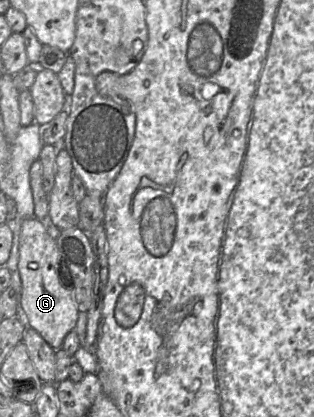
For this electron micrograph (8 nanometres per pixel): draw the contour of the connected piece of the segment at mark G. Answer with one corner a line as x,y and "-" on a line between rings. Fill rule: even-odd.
27,218
21,223
18,248
18,271
21,279
20,306
24,312
26,326
34,329
53,349
58,350
62,347
67,334
75,331
79,310
72,288
65,288
59,281
59,266
62,260
55,239
55,230
49,225
48,220

